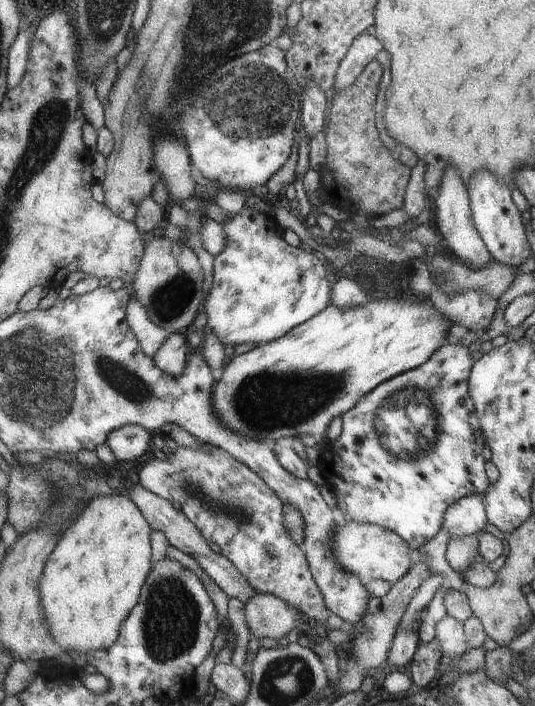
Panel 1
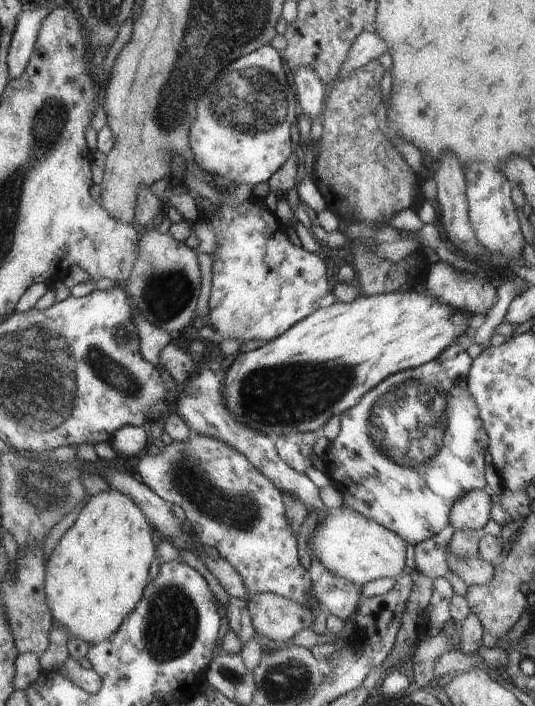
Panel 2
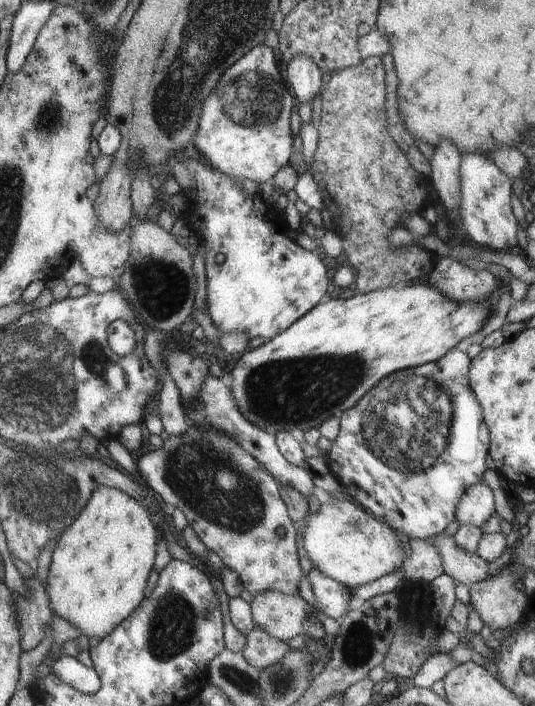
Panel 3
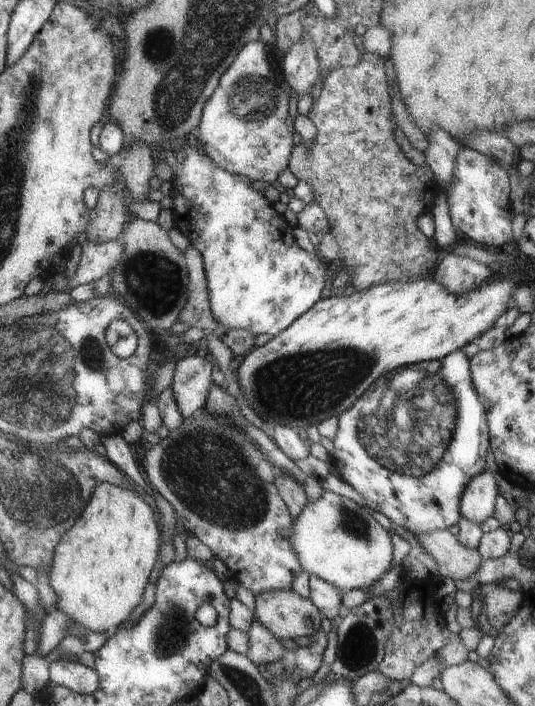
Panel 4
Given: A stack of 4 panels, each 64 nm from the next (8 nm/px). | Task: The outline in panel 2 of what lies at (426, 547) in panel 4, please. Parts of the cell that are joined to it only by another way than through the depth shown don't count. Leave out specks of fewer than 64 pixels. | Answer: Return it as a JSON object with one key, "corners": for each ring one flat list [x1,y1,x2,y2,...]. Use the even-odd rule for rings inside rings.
{"corners":[[447,546,447,566,449,570,461,578,467,588,469,586,483,586,483,584,489,584,491,578,493,578,493,568,489,562,481,560,479,556,477,558,459,558,455,556,453,552,449,552,449,546]]}

